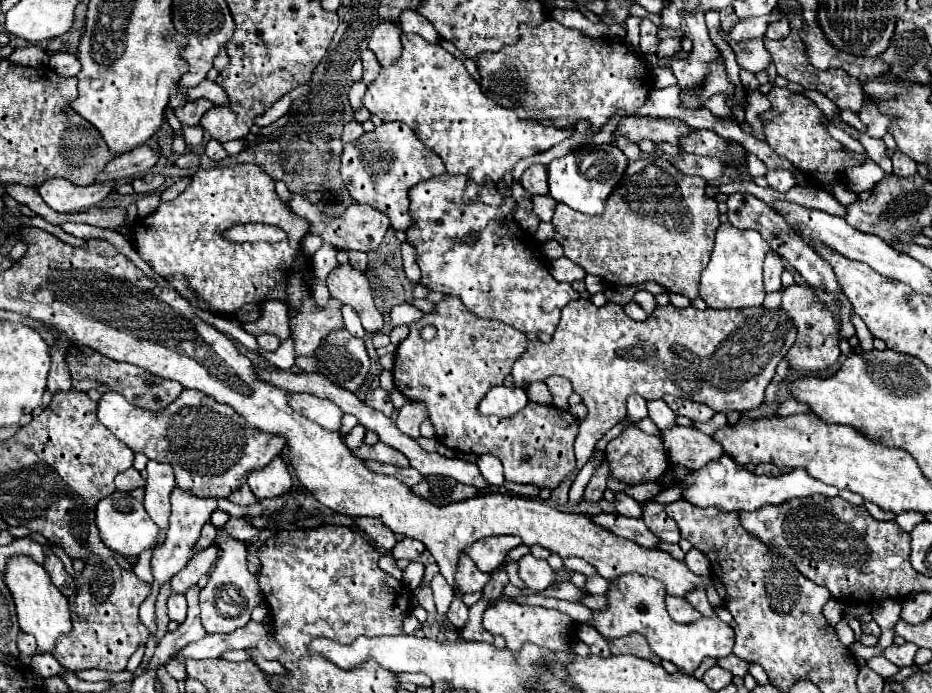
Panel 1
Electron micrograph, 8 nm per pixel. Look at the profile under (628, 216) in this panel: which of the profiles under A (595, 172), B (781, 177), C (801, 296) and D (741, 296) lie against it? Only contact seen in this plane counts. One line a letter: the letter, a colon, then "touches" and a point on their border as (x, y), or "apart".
A: touches (604, 201)
B: apart
C: apart
D: touches (708, 261)

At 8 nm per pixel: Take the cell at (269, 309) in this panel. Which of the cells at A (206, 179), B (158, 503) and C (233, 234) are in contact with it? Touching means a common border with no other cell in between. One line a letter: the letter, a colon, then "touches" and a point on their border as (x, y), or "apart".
A: touches (277, 300)
B: apart
C: apart

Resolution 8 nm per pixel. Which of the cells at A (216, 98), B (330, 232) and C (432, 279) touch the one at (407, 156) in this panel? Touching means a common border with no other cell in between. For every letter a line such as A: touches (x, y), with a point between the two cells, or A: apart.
A: apart
B: touches (377, 209)
C: touches (409, 198)

